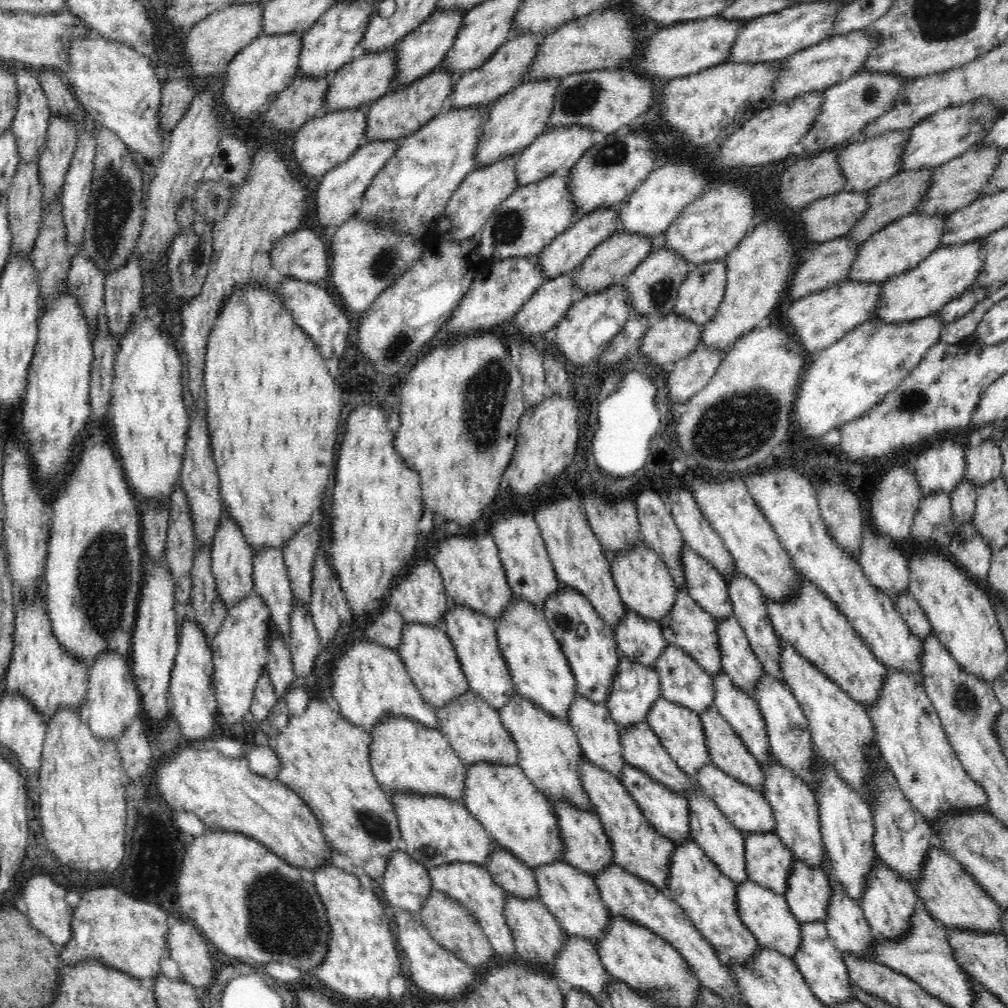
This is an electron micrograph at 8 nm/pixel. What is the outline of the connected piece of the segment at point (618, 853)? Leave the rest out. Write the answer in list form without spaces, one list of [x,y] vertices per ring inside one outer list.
[[[587,758],[580,760],[580,776],[585,793],[592,800],[594,813],[602,822],[613,849],[613,862],[630,874],[648,881],[660,890],[667,892],[668,870],[675,850],[675,844],[660,834],[647,822],[634,798],[613,774],[602,770]]]

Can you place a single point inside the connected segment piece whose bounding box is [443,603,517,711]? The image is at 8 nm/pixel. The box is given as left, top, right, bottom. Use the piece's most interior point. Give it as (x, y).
(473, 634)

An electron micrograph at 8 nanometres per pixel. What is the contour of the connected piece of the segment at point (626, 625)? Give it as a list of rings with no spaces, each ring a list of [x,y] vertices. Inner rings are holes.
[[[629,609],[613,630],[620,653],[646,666],[654,667],[669,645],[658,623]]]

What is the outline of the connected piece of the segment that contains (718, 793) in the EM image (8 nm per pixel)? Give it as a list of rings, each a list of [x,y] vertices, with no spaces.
[[[714,763],[706,764],[695,774],[697,783],[708,798],[715,802],[718,809],[728,818],[732,825],[743,832],[772,832],[776,830],[776,820],[773,809],[760,791],[752,789],[748,784],[744,784],[732,775],[726,774]]]

